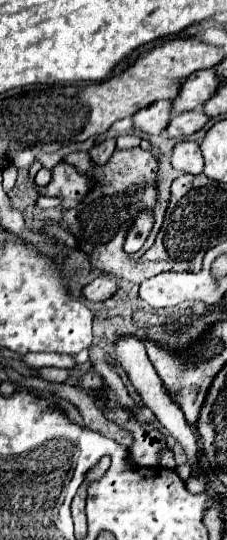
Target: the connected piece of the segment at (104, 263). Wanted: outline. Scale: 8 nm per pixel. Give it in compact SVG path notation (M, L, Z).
M141 147L135 149L127 149L127 151L115 151L109 159L107 165L97 167L91 163L89 155L85 151L75 151L73 155L69 153L67 157L63 157L63 163L73 165L79 173L83 173L87 179L95 179L95 185L91 187L91 191L85 195L85 199L79 201L77 207L63 211L63 221L69 227L69 233L79 241L79 251L83 251L85 255L91 257L91 265L97 267L103 273L113 271L115 267L125 267L125 261L133 261L131 255L125 255L123 251L123 243L125 243L125 235L133 223L133 215L137 215L139 211L149 211L155 207L157 203L157 179L159 179L159 161L153 157L151 151L143 151Z

